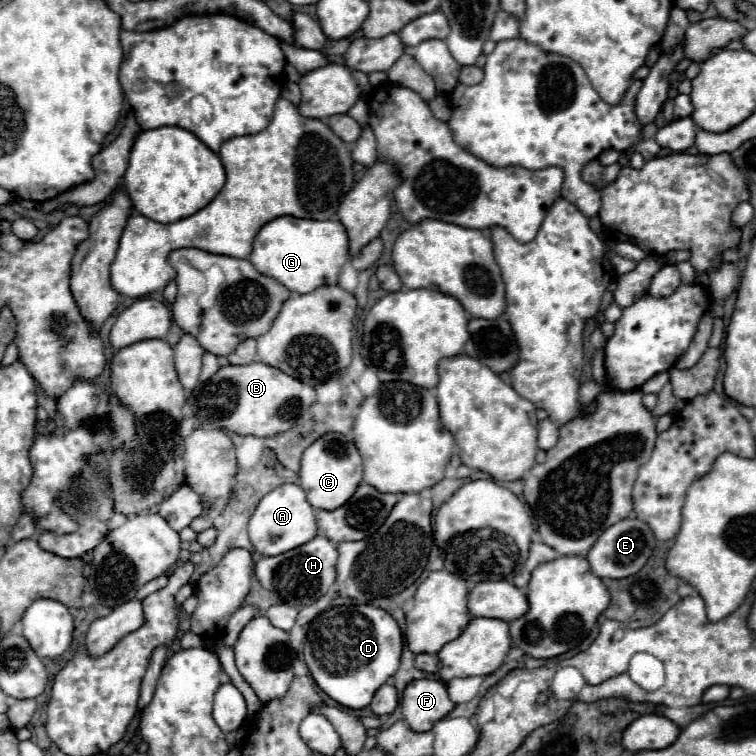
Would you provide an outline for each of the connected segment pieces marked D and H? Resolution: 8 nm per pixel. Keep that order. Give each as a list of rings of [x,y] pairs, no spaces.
[[[351,604],[325,610],[311,622],[305,644],[305,662],[317,686],[327,696],[349,710],[359,710],[369,706],[377,688],[397,672],[401,650],[401,628],[387,610],[369,604]]]
[[[315,536],[313,540],[295,550],[289,550],[279,556],[261,558],[255,564],[255,576],[259,578],[265,590],[277,594],[283,602],[291,606],[305,606],[317,602],[323,594],[329,592],[329,588],[337,578],[335,564],[337,564],[337,544],[333,544],[325,536]]]

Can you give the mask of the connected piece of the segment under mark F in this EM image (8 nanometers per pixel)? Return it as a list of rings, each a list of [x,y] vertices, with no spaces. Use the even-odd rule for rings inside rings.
[[[433,678],[411,682],[401,700],[403,718],[415,732],[427,732],[435,722],[445,718],[455,704],[447,696],[447,686]]]

